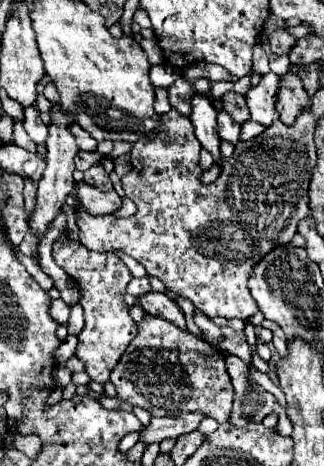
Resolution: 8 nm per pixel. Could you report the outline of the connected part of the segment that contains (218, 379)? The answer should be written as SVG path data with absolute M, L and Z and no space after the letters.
M144 315L138 323L138 335L124 351L110 379L118 391L118 399L132 407L142 407L150 415L178 417L182 413L200 411L218 423L230 419L234 387L224 365L224 355L202 337L180 329L168 319Z

